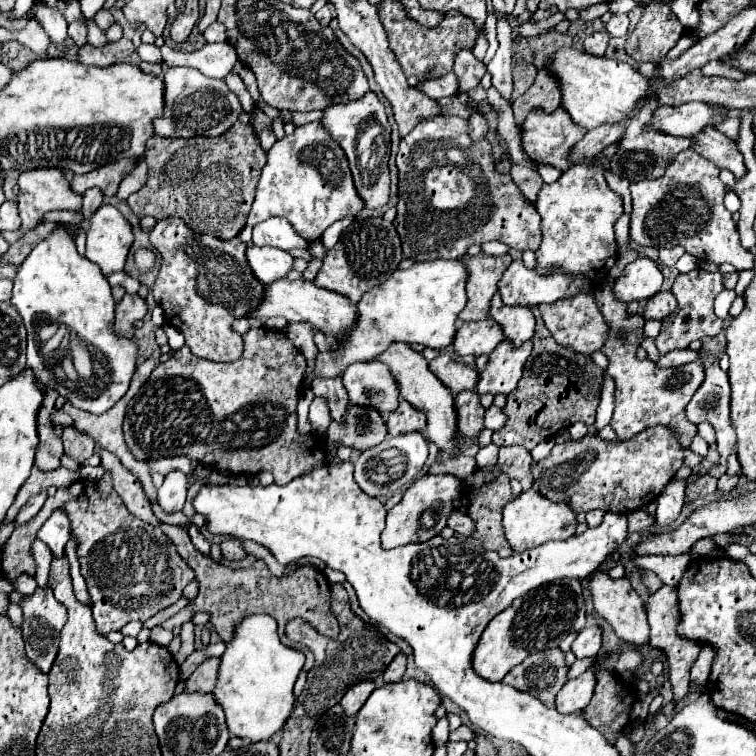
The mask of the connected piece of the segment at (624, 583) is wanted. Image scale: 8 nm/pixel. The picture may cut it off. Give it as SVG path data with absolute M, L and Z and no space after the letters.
M598 568L588 576L588 590L592 594L596 614L602 616L622 640L626 640L630 644L646 644L648 642L650 628L648 628L648 622L646 622L646 610L644 610L640 596L634 592L628 576L614 580L614 578L608 576L606 570Z

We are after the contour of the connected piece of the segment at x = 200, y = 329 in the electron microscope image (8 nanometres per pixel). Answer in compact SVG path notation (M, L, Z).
M180 218L158 220L150 238L162 256L162 268L152 294L164 308L166 322L184 334L194 356L214 362L238 360L242 356L240 334L232 330L232 324L254 312L264 302L266 290L248 266L246 244L238 238L220 240L210 234L192 232Z

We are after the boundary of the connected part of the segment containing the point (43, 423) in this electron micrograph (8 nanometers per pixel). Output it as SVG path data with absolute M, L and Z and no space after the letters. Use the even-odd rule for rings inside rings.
M46 388L46 398L42 402L42 410L38 414L38 436L40 436L40 452L36 452L36 466L42 472L52 472L60 468L60 458L64 454L60 436L54 434L52 422L50 422L50 410L54 408L54 400L58 398L56 392Z

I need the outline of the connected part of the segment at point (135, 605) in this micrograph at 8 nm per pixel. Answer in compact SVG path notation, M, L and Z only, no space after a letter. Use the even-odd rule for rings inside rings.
M84 480L74 482L66 490L58 488L56 496L50 496L46 500L34 520L24 526L18 526L10 534L2 548L2 572L8 580L16 578L22 572L34 576L36 566L30 554L30 544L34 542L38 526L44 524L44 520L50 516L50 512L54 512L54 508L62 508L70 514L72 534L78 538L82 576L92 596L96 630L102 636L106 636L108 632L119 631L132 620L144 622L152 618L156 612L180 600L184 586L194 580L194 570L186 564L186 560L178 554L178 550L162 530L142 522L140 518L134 518L116 492L102 500L98 496L96 484Z

